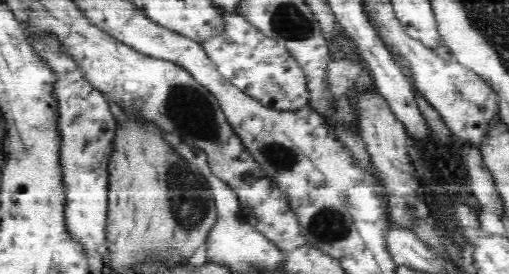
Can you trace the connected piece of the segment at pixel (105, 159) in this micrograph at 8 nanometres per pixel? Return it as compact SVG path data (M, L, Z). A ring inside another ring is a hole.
M53 40L31 41L35 50L54 67L60 75L56 83L60 109L60 134L62 135L61 163L68 188L66 219L68 228L79 242L87 248L91 258L96 257L98 244L106 240L109 213L109 162L116 150L115 140L119 129L109 104L101 92L93 89L79 72L75 62L58 51Z

